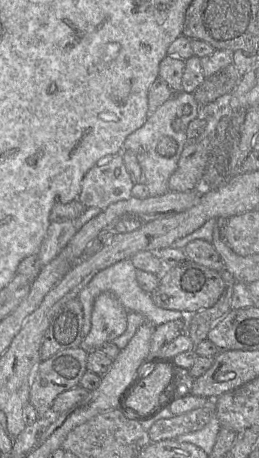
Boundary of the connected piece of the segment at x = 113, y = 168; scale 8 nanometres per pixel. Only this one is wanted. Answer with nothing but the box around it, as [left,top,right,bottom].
[78,153,133,210]

